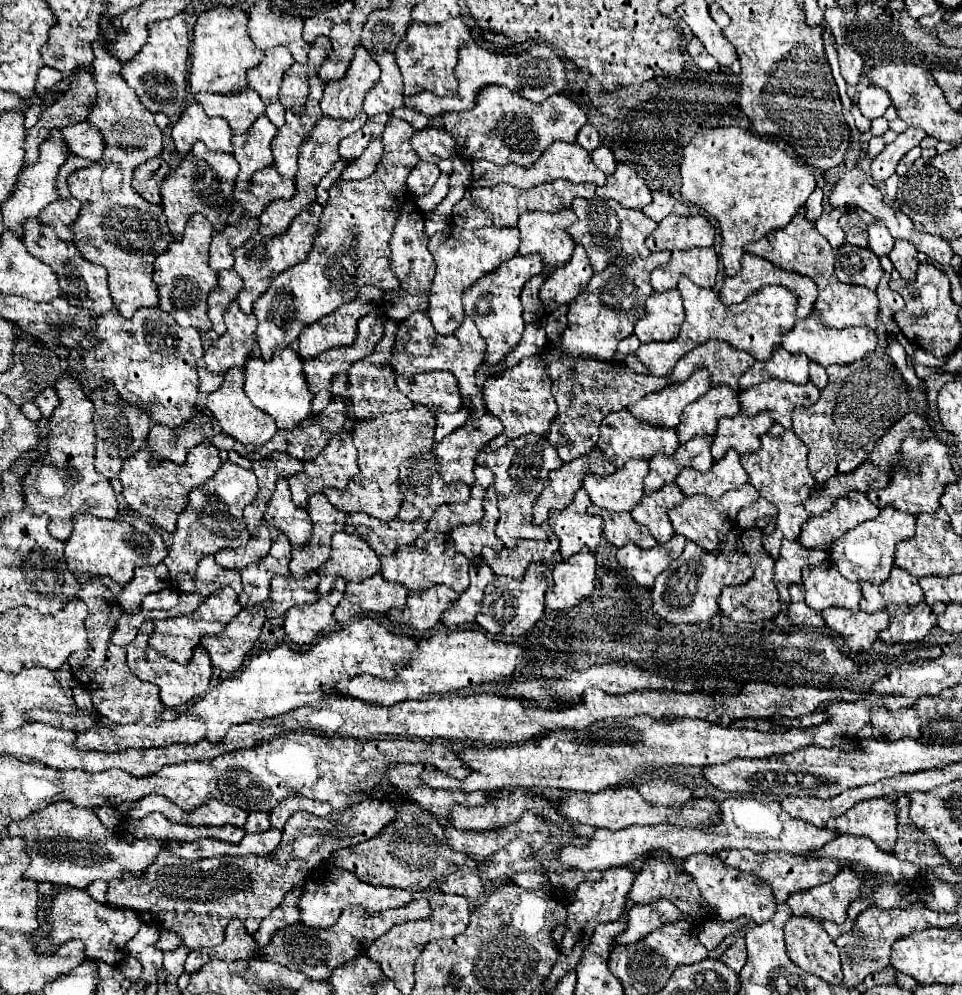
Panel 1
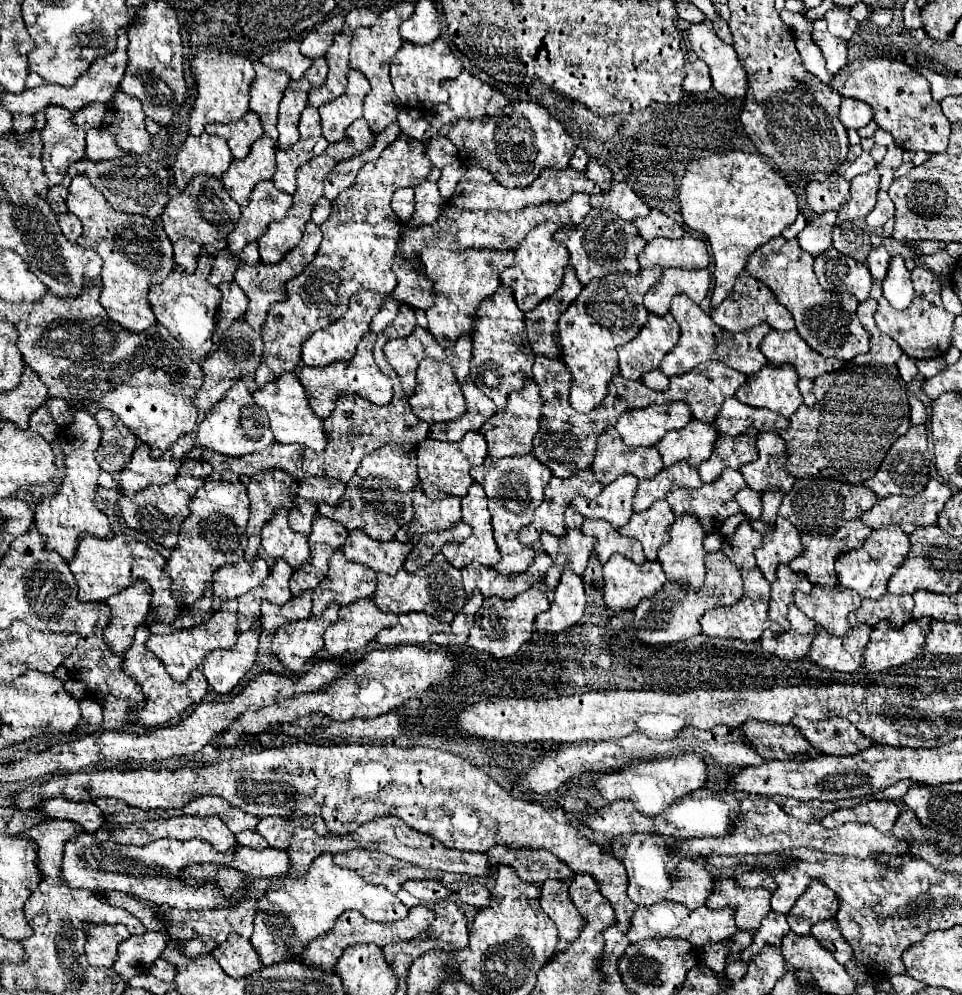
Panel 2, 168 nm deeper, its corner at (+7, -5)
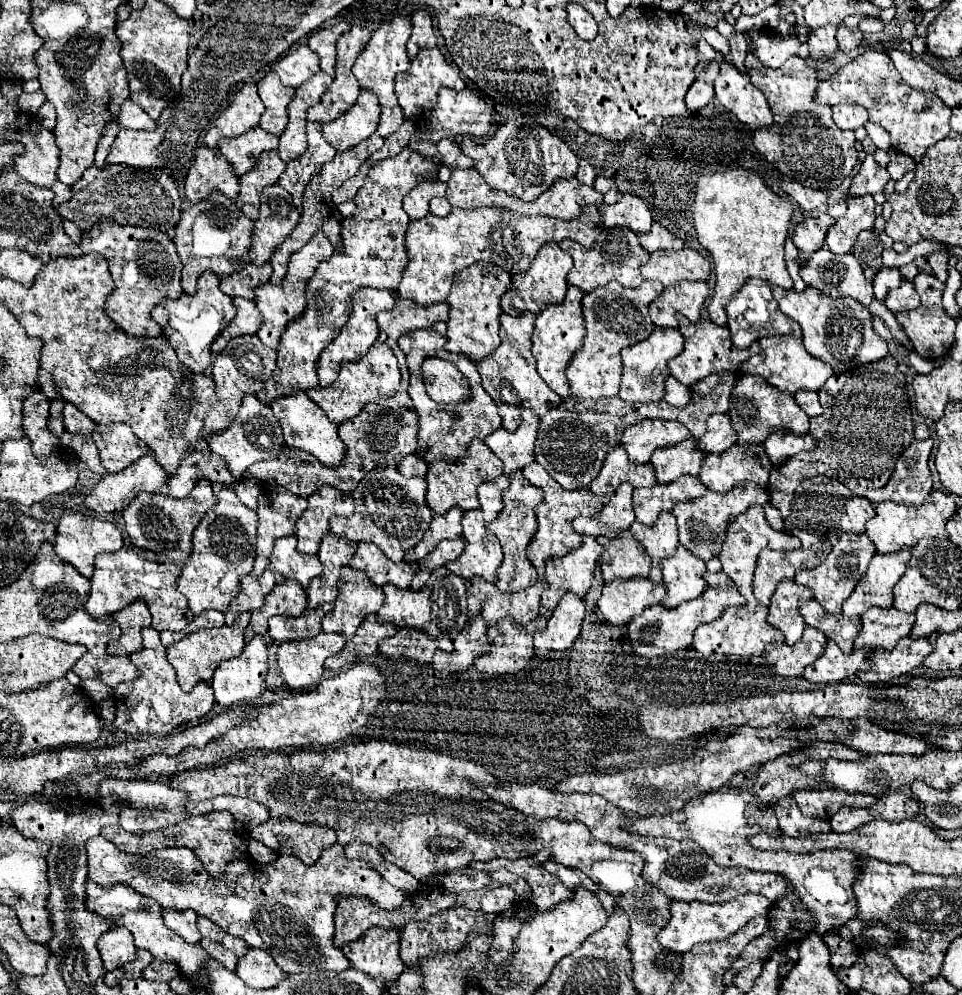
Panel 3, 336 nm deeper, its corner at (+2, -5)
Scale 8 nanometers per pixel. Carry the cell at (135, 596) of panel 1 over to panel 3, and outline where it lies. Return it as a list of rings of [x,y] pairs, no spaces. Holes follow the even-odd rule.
[[[133,601],[125,609],[113,613],[115,621],[121,627],[121,637],[107,645],[107,651],[113,655],[131,655],[141,649],[141,629],[151,625],[149,605],[145,601]]]

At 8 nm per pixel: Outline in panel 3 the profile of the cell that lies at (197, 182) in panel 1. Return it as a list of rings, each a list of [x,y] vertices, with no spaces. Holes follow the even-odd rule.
[[[211,191],[205,201],[195,203],[181,213],[179,223],[175,225],[173,241],[183,263],[183,291],[195,293],[197,279],[203,271],[213,271],[219,277],[233,273],[231,259],[243,259],[249,249],[249,237],[253,231],[253,221],[237,209],[235,201],[219,191]]]

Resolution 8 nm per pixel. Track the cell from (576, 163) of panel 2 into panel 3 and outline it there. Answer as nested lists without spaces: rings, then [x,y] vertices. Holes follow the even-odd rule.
[[[585,159],[579,163],[579,171],[577,171],[577,179],[581,179],[583,183],[587,183],[587,185],[593,185],[593,179],[595,179],[595,169],[593,169],[593,165],[591,163],[587,163]]]

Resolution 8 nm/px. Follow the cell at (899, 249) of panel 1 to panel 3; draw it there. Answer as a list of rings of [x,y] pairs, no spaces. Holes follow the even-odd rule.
[[[903,279],[903,283],[889,291],[889,295],[885,297],[885,305],[895,313],[895,311],[909,311],[909,309],[915,309],[919,305],[919,297],[917,297],[917,291],[913,287],[911,281]]]

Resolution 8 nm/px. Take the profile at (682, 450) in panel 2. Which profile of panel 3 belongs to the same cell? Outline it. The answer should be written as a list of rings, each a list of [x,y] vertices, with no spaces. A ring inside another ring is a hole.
[[[691,437],[677,445],[669,445],[665,449],[655,449],[651,463],[657,473],[659,483],[671,483],[681,475],[697,475],[701,461],[705,459],[705,451],[697,447],[697,439]]]

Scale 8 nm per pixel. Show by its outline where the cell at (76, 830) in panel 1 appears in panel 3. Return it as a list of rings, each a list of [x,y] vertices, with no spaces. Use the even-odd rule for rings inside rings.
[[[91,837],[85,845],[87,849],[87,867],[89,867],[89,879],[97,885],[111,887],[111,885],[129,885],[137,893],[155,899],[161,907],[169,907],[175,911],[193,909],[197,915],[207,917],[221,925],[227,933],[235,937],[243,937],[247,945],[263,949],[269,953],[275,963],[287,971],[287,973],[313,973],[321,969],[333,969],[343,971],[349,967],[347,957],[333,945],[333,915],[337,909],[337,897],[365,897],[373,905],[377,905],[383,911],[397,911],[405,899],[405,893],[389,885],[375,869],[365,865],[361,859],[347,859],[343,853],[343,847],[339,843],[327,847],[317,863],[305,865],[301,859],[293,855],[279,855],[273,863],[257,863],[249,857],[243,857],[241,861],[229,861],[225,865],[225,871],[221,877],[211,877],[205,871],[205,865],[201,865],[201,859],[187,849],[187,847],[165,847],[161,851],[153,853],[123,853],[115,845],[111,845],[103,837]]]

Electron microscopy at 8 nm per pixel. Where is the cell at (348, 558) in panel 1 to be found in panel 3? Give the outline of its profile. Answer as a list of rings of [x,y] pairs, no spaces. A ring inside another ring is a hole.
[[[349,565],[341,567],[339,583],[337,583],[339,595],[333,603],[333,611],[329,611],[323,621],[323,631],[343,631],[347,635],[347,641],[355,635],[359,623],[369,615],[377,613],[383,605],[383,591],[379,585],[373,585],[371,579]]]

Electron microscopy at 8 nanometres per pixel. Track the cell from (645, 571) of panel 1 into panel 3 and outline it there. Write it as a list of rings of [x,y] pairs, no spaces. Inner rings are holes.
[[[645,577],[613,579],[603,585],[599,597],[599,609],[607,623],[619,625],[629,623],[631,617],[643,613],[647,607],[663,601],[667,587],[663,583],[653,583]]]

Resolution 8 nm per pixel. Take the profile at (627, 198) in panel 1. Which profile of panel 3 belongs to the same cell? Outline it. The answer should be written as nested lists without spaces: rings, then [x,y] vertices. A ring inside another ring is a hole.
[[[623,193],[621,199],[613,205],[601,203],[599,207],[599,215],[605,227],[617,227],[617,225],[625,225],[629,229],[633,229],[635,233],[643,233],[651,229],[653,217],[647,209],[647,205],[643,203],[641,197],[633,195],[633,193]]]

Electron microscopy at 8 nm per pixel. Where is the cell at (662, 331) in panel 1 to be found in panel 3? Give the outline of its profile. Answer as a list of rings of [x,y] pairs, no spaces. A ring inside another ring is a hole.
[[[655,327],[653,333],[645,341],[641,341],[641,343],[629,347],[629,349],[623,349],[621,351],[621,357],[623,357],[623,379],[621,379],[619,397],[623,401],[631,401],[631,403],[649,403],[649,401],[663,399],[663,393],[665,393],[663,381],[669,375],[667,363],[681,353],[683,341],[685,339],[683,339],[683,335],[681,335],[681,331],[677,327],[675,329]]]

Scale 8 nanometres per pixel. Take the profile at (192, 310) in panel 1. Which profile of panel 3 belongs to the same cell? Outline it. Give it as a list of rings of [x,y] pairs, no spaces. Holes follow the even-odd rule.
[[[205,271],[197,281],[197,291],[193,295],[183,293],[179,299],[163,299],[153,309],[153,319],[163,327],[171,347],[177,351],[177,357],[193,371],[205,373],[211,365],[211,345],[217,335],[229,325],[235,317],[233,299],[219,289],[219,275]]]

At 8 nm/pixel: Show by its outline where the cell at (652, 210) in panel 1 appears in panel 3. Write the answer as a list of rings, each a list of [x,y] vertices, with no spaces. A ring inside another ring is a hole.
[[[659,221],[653,223],[649,233],[639,233],[639,243],[649,253],[653,253],[657,249],[673,249],[673,251],[677,251],[677,249],[685,247],[685,241],[679,239],[677,235],[673,235],[671,231],[667,231]]]

